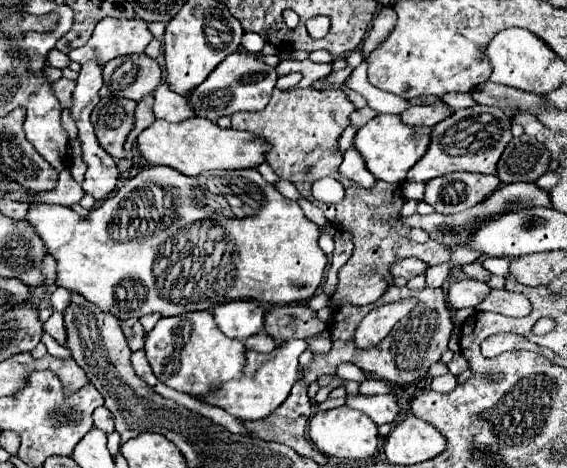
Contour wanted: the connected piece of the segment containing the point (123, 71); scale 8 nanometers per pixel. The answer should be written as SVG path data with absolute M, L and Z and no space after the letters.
M146 54L118 56L104 64L104 86L100 96L118 96L140 102L144 94L158 88L162 78L160 64Z

